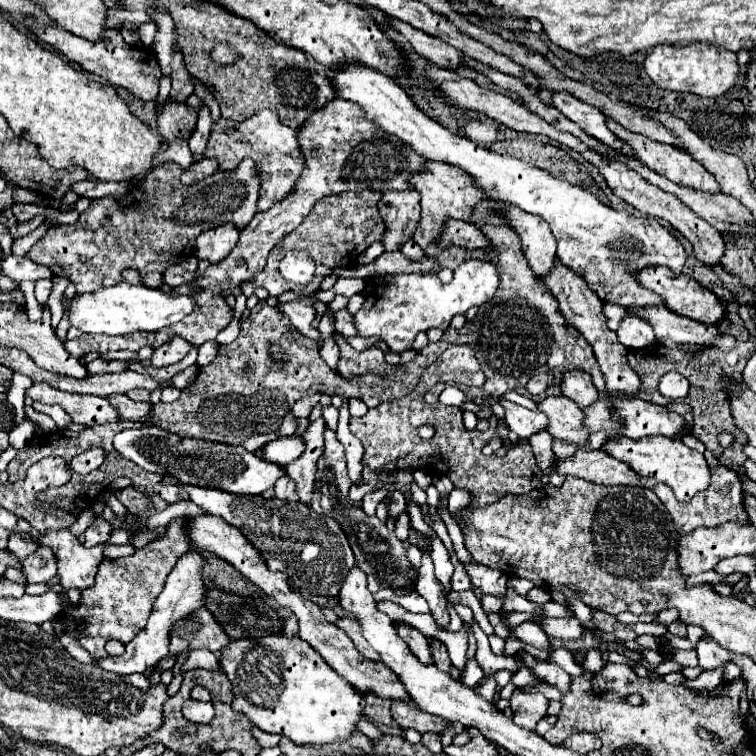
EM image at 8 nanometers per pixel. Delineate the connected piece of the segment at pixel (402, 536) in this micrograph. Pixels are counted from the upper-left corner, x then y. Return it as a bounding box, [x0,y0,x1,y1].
[395,510,410,542]

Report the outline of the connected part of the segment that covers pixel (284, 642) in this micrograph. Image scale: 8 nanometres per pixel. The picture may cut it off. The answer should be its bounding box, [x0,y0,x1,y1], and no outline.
[220,634,366,744]

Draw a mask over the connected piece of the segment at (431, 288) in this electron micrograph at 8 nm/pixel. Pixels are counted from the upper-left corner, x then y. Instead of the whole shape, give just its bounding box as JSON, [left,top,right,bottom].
[354,260,498,354]

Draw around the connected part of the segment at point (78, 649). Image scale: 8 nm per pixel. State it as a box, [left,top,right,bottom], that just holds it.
[60,634,94,662]

